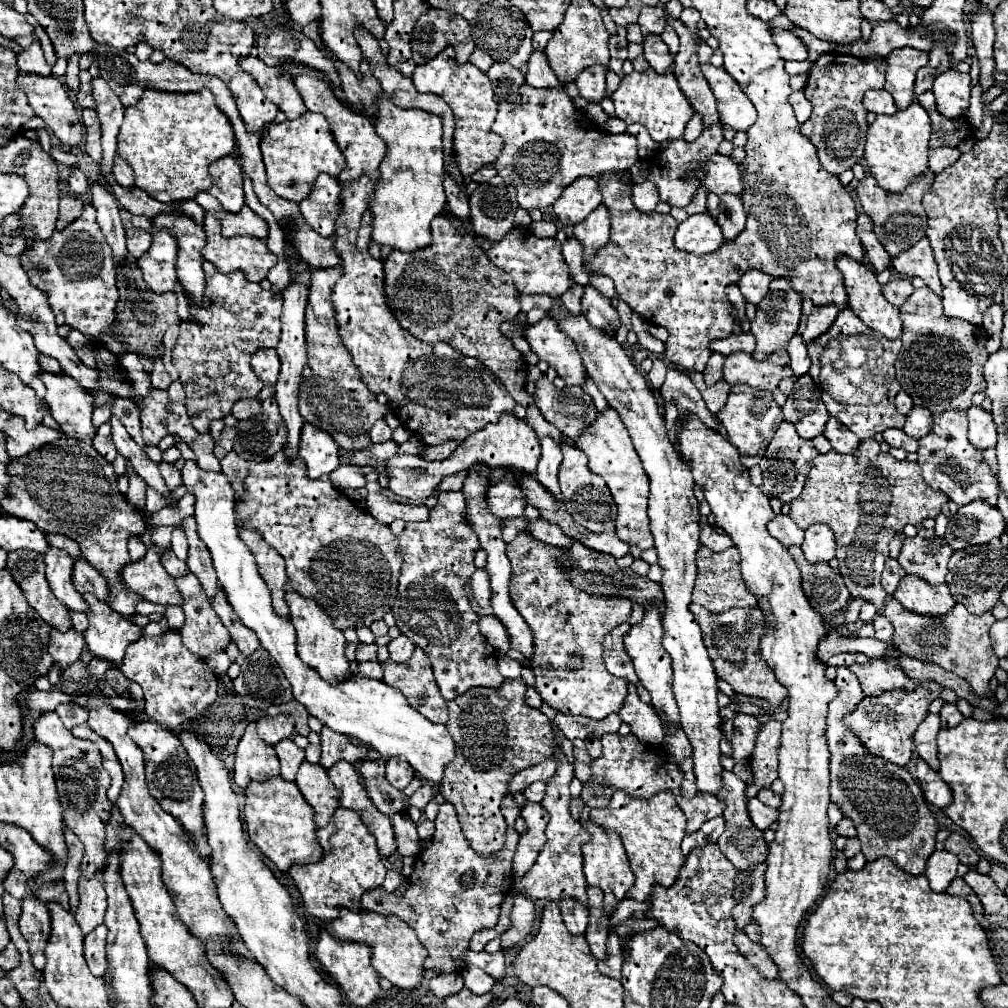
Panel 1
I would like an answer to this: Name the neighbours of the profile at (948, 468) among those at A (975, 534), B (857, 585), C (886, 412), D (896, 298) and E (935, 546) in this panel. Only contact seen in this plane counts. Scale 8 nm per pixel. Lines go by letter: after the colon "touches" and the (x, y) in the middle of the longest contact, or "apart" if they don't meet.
A: touches (979, 499)
B: touches (928, 484)
C: apart
D: apart
E: apart

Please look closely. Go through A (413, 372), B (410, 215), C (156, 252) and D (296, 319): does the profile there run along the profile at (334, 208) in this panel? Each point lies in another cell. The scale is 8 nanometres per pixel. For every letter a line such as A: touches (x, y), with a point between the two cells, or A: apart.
A: touches (340, 213)
B: apart
C: apart
D: apart

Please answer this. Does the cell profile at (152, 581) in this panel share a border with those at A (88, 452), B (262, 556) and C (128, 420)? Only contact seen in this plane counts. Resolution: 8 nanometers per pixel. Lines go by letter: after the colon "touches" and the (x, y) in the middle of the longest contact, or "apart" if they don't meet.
A: touches (123, 583)
B: apart
C: apart

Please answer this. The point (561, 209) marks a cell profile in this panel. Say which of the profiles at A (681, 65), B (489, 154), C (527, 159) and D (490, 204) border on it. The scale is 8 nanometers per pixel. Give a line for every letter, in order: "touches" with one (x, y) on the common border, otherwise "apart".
A: apart
B: apart
C: touches (569, 184)
D: apart

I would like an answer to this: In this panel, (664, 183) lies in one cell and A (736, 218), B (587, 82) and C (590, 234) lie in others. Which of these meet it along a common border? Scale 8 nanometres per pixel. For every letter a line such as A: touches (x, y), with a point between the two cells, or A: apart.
A: apart
B: apart
C: apart

